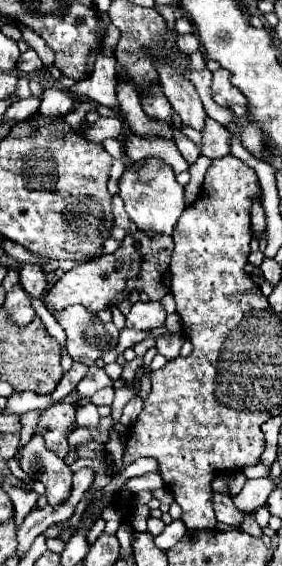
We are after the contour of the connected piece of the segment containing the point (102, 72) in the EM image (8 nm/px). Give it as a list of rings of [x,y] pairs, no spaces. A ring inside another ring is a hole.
[[[110,23],[106,29],[104,51],[98,55],[92,75],[70,87],[74,97],[96,101],[110,109],[116,107],[116,59],[114,59],[112,51],[114,51],[118,39],[120,39],[120,33]]]

